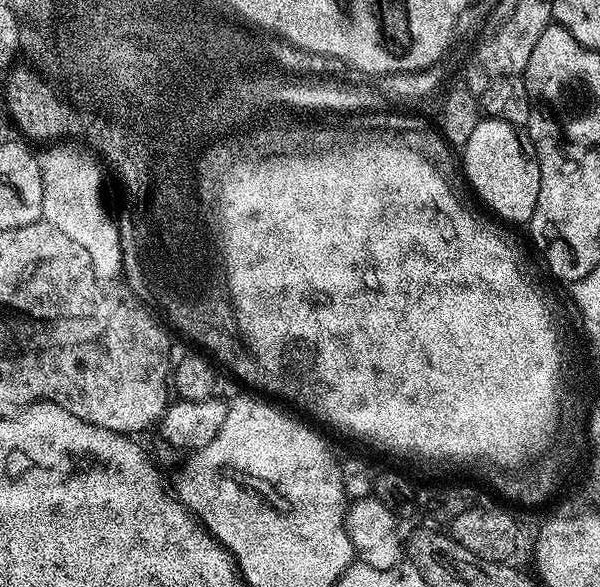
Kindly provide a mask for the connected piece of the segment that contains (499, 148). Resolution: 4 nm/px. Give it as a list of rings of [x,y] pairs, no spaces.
[[[480,118],[477,129],[473,129],[469,141],[461,149],[461,171],[470,190],[472,187],[479,194],[480,201],[489,210],[496,211],[501,218],[511,223],[527,225],[533,217],[533,209],[537,209],[541,173],[525,143],[523,148],[519,135],[520,132],[505,121]]]

